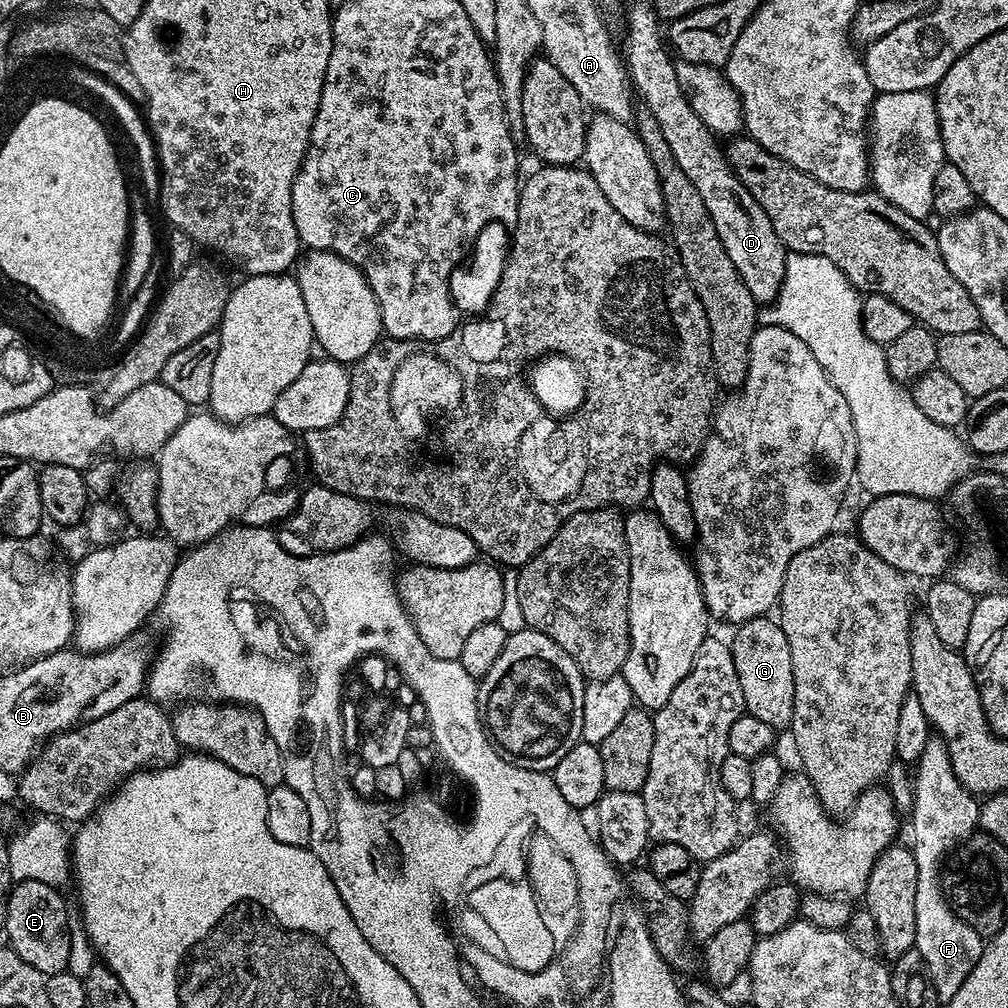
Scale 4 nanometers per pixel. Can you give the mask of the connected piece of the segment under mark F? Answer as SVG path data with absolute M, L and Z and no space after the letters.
M931 738L926 742L926 748L915 762L914 769L910 847L914 862L918 862L918 891L914 898L915 951L922 954L938 998L946 1002L958 994L962 982L966 982L970 970L974 970L978 958L984 953L985 941L974 930L974 926L966 926L966 922L954 914L942 887L942 861L977 831L981 801L967 792L958 778L954 778L950 756L943 740L939 738Z

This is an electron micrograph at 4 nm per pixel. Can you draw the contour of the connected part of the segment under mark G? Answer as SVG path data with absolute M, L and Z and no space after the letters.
M768 614L748 620L733 632L736 633L730 639L730 647L734 670L738 670L738 686L742 686L745 713L766 722L766 726L774 730L791 729L794 718L794 662L790 658L790 642L786 642L786 634Z

